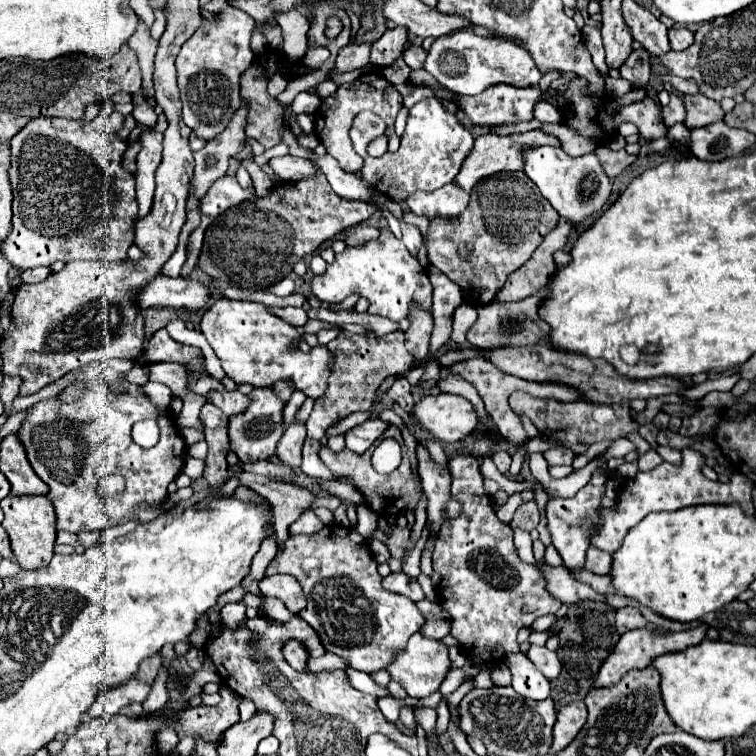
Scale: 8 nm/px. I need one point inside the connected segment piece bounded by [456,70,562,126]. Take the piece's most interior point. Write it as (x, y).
(501, 104)

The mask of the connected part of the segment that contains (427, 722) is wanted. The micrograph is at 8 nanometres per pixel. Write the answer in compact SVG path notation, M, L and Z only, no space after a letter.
M416 708L416 722L422 726L422 730L426 734L430 734L430 730L434 730L434 722L436 722L436 712L432 708Z

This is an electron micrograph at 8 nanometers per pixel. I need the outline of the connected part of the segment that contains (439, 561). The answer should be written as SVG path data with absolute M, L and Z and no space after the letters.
M454 456L448 462L452 472L452 496L462 502L462 516L454 520L446 520L440 526L440 534L434 548L434 570L440 572L442 582L438 586L442 606L452 614L452 636L460 640L460 644L470 652L470 656L478 656L482 660L502 662L502 658L510 652L518 652L516 634L520 628L532 624L538 616L546 616L558 612L562 602L546 590L546 580L538 566L530 566L522 562L514 550L512 542L512 528L496 518L492 508L492 498L484 492L482 474L478 470L478 462L474 456Z

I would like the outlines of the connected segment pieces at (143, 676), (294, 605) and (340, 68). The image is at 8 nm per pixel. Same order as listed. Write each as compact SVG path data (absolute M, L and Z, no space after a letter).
M160 652L154 658L148 658L146 662L142 662L142 666L138 668L138 676L134 676L132 680L144 680L144 682L154 682L158 672L164 668L164 658L160 656Z
M286 574L266 576L260 580L258 588L264 596L280 598L286 604L286 608L294 614L298 614L306 606L306 598L304 598L302 588L294 576L286 576Z
M350 42L348 46L344 46L334 62L334 74L342 74L342 72L350 72L350 70L358 70L364 68L368 64L368 56L370 56L370 44L364 42Z

